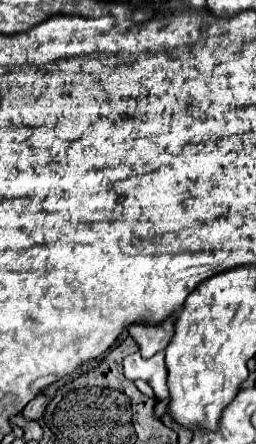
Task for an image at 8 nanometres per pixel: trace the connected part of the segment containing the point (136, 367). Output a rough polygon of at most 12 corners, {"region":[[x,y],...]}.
{"region":[[163,351],[151,359],[133,353],[123,359],[125,377],[143,379],[157,399],[167,399]]}

